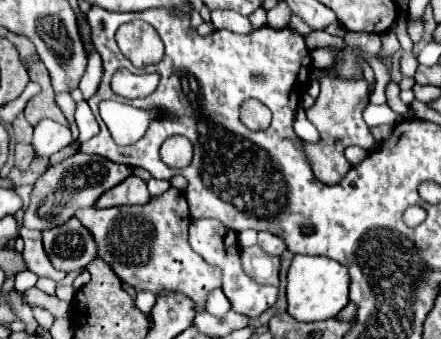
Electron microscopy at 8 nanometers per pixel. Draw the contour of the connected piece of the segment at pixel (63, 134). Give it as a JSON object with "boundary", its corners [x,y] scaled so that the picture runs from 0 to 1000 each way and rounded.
{"boundary":[[[100,351],[77,375],[73,428],[77,428],[77,445],[95,463],[113,463],[113,457],[132,451],[141,434],[159,428],[163,416],[168,410],[163,410],[159,381],[136,369],[136,363]]]}

